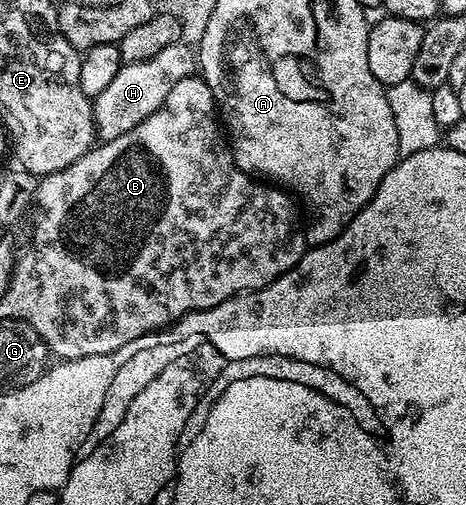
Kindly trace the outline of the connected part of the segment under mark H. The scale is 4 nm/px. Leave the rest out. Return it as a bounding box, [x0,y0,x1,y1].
[93,41,196,141]

